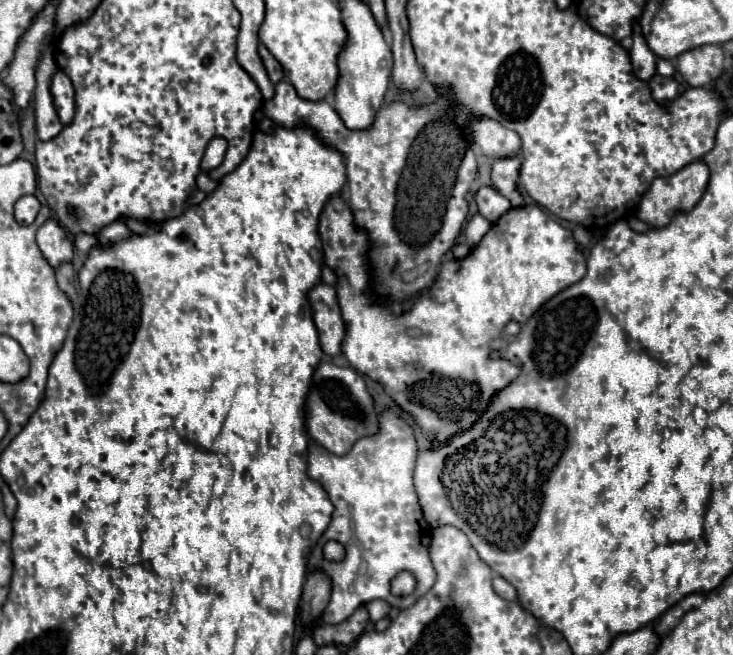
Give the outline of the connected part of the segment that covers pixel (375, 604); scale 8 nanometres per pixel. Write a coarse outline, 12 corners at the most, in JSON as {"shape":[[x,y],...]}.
{"shape":[[382,599],[370,601],[370,621],[386,617],[390,605]]}

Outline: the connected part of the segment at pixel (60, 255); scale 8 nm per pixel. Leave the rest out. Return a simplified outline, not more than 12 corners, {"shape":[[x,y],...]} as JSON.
{"shape":[[58,221],[38,229],[36,241],[52,267],[72,259],[74,245]]}

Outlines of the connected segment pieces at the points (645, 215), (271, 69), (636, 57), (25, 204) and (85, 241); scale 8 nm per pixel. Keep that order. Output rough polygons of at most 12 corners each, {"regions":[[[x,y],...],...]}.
{"regions":[[[694,161],[658,177],[636,217],[664,227],[702,197],[710,171]],[[260,43],[258,53],[272,83],[284,77],[282,65]],[[634,21],[630,59],[636,77],[656,73],[656,55],[648,49]],[[34,195],[16,201],[14,217],[30,225],[40,211]],[[78,233],[74,239],[76,249],[88,253],[96,243],[94,235]]]}

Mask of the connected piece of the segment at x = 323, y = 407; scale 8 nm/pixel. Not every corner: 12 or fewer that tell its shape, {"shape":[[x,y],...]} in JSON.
{"shape":[[322,363],[310,437],[346,455],[378,413],[354,367]]}

